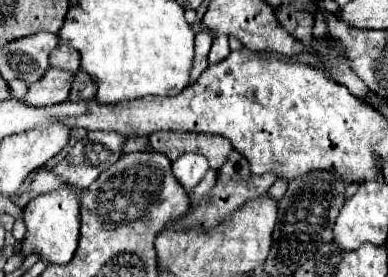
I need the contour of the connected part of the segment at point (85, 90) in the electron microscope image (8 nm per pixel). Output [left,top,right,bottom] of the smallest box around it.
[69,71,95,101]

